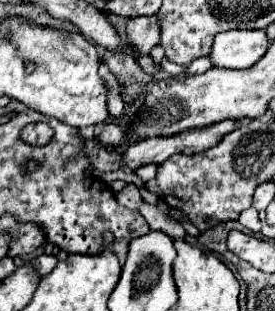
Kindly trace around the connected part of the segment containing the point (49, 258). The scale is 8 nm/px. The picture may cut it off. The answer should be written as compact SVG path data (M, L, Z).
M38 255L32 263L34 263L34 271L38 273L38 277L44 277L56 267L58 259L54 255Z

